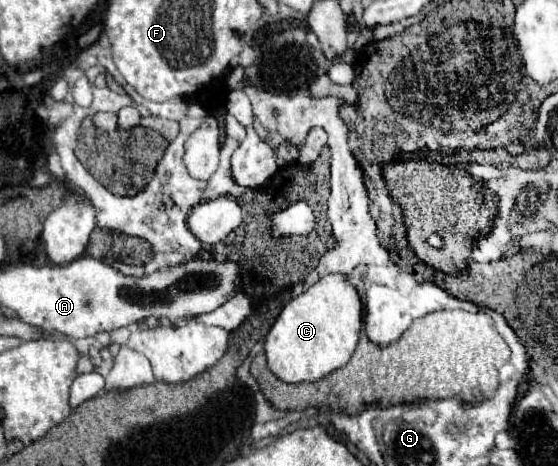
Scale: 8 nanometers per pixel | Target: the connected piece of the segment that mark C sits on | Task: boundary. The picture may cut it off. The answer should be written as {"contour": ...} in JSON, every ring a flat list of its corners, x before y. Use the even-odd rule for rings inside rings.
{"contour":[[325,275,305,293,291,299,265,337,265,357,271,373,285,383,313,383,343,367,359,341,361,299,345,275]]}

